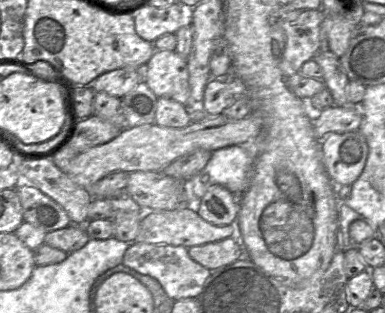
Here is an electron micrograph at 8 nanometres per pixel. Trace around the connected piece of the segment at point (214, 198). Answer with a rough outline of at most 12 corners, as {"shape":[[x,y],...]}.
{"shape":[[211,186],[195,203],[205,221],[230,225],[239,201],[226,187]]}

